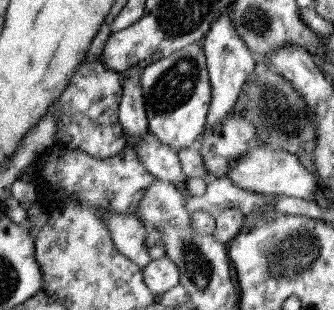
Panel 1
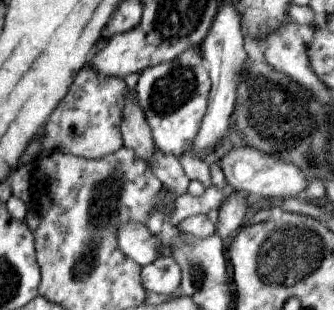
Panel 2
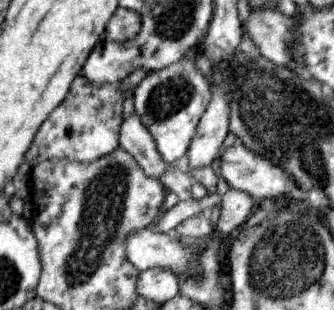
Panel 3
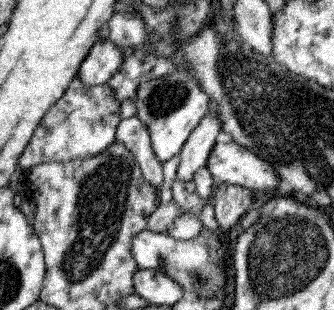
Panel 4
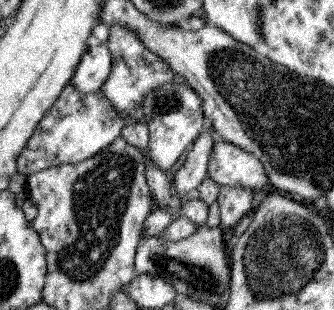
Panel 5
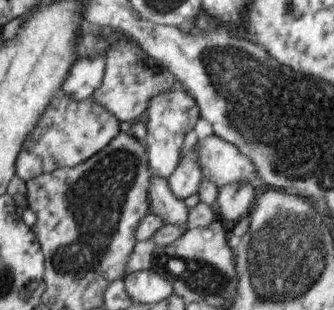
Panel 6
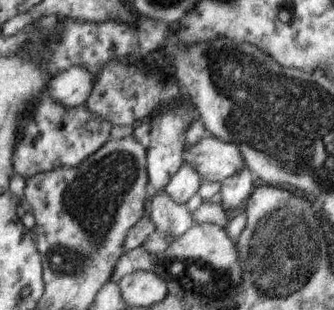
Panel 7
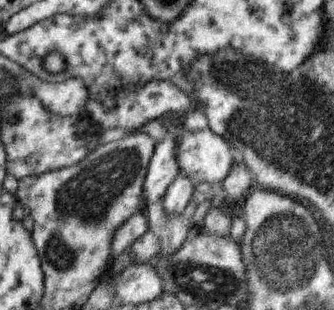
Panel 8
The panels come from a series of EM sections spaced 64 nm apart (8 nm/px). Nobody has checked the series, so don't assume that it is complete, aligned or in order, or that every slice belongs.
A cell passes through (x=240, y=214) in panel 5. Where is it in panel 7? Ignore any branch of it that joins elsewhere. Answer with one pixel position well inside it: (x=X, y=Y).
(x=235, y=191)

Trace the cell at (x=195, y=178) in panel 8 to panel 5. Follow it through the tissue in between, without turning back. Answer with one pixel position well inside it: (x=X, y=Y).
(x=231, y=167)

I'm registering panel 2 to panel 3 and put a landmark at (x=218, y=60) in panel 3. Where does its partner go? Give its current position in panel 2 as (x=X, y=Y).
(x=219, y=59)

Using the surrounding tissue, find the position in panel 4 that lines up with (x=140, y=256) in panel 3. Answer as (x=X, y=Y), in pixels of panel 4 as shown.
(x=140, y=253)

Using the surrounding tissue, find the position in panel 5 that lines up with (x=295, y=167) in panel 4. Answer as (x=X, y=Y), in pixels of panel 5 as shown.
(x=296, y=168)

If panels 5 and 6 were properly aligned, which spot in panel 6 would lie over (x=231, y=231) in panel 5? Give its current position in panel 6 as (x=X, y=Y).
(x=232, y=231)

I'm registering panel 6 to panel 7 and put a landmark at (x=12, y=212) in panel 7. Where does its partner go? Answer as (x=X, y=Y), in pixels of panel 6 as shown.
(x=12, y=213)

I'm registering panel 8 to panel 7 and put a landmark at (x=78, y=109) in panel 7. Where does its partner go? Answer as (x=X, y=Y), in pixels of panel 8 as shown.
(x=79, y=112)

